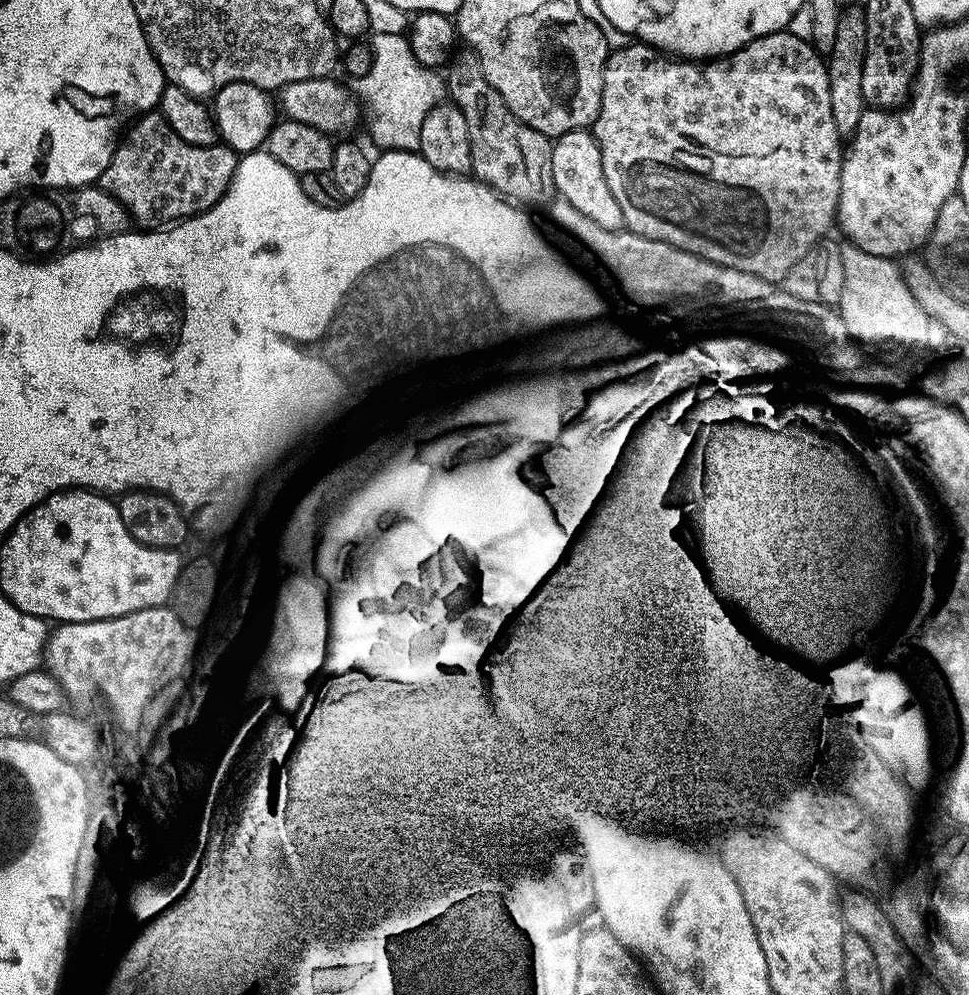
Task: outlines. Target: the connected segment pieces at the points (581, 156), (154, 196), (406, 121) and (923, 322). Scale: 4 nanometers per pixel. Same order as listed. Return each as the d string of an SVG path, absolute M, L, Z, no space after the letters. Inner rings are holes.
M574 128L558 136L552 145L551 174L557 193L567 198L572 206L582 210L588 217L607 228L621 228L624 224L621 206L611 193L604 173L602 173L601 148L595 135L586 128Z
M159 111L141 115L128 133L123 133L110 166L100 175L99 187L105 188L140 226L175 222L204 212L220 199L236 169L237 153L227 143L198 146L178 138Z
M372 32L370 38L370 68L354 84L354 92L362 105L362 116L366 124L368 120L368 132L377 144L377 149L419 149L422 118L436 103L445 99L445 77L437 69L428 68L418 62L418 58L414 58L414 50L404 32Z
M855 246L849 248L849 252L848 249L846 252L847 264L844 269L844 285L842 286L842 294L838 305L839 315L846 318L849 336L860 342L880 339L912 340L913 350L916 352L922 351L928 344L930 321L922 310L922 306L918 306L918 301L914 299L914 294L910 294L910 286L906 286L903 271L898 270L897 261L886 256L872 254ZM863 276L865 282L868 283L865 288L860 285L860 279Z

